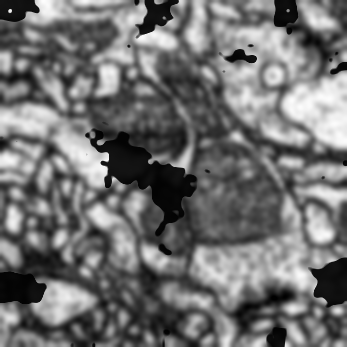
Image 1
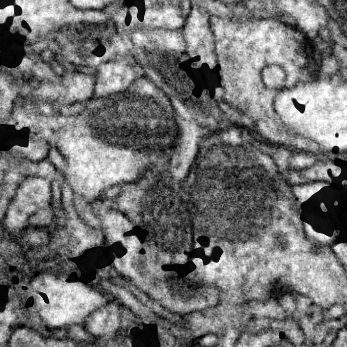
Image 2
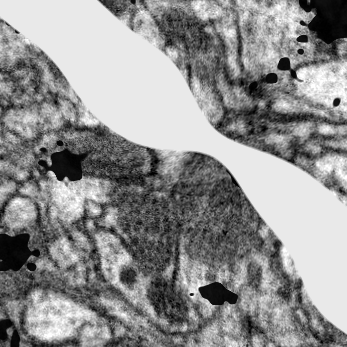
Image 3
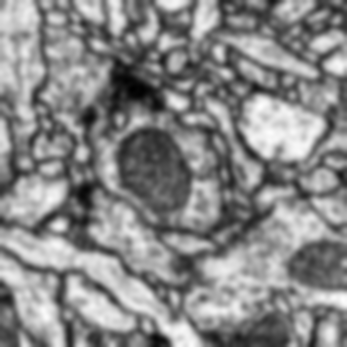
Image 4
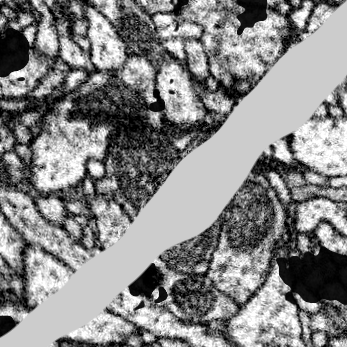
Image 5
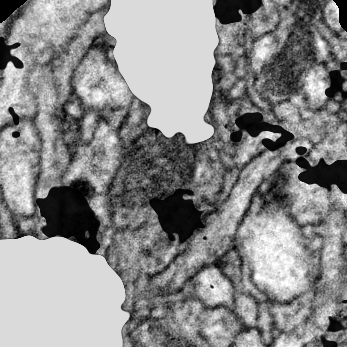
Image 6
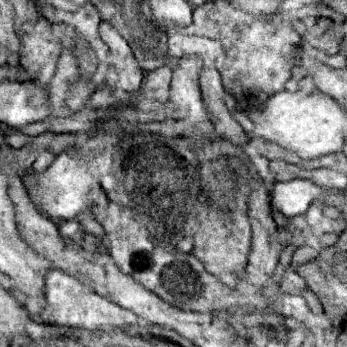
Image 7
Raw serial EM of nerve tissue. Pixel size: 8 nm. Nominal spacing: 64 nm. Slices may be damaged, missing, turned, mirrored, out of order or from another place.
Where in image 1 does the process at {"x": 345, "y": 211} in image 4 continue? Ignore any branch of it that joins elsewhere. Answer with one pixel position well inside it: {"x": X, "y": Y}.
{"x": 320, "y": 231}

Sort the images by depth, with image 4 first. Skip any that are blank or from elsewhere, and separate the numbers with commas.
4, 6, 7, 5, 3, 2, 1

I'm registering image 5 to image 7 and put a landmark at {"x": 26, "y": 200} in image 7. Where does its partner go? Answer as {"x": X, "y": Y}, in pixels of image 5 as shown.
{"x": 6, "y": 175}

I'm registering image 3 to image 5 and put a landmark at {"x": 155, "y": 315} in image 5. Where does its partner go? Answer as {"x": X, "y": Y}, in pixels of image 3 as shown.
{"x": 132, "y": 313}

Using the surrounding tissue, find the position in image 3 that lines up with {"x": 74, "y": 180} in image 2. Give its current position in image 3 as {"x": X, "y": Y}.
{"x": 59, "y": 200}

